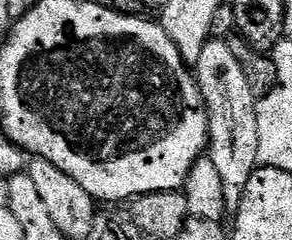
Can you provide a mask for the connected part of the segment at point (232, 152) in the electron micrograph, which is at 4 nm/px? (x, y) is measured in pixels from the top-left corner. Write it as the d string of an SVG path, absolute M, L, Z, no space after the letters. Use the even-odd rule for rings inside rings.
M212 37L203 46L197 64L197 75L201 80L201 90L211 117L209 157L216 163L224 188L231 190L232 187L236 193L242 192L246 187L261 159L258 153L258 119L255 111L257 95L251 92L252 80L249 75L241 75L243 67L237 67L239 59L237 53L229 53L229 49L221 45L221 37Z

